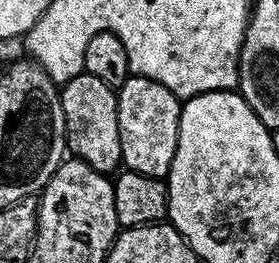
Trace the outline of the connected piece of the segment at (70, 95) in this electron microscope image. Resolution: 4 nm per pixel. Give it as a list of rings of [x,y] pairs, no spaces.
[[[83,70],[66,84],[60,85],[59,91],[68,151],[76,159],[87,162],[87,166],[91,166],[97,172],[116,173],[122,167],[122,162],[119,146],[119,110],[115,89]]]

